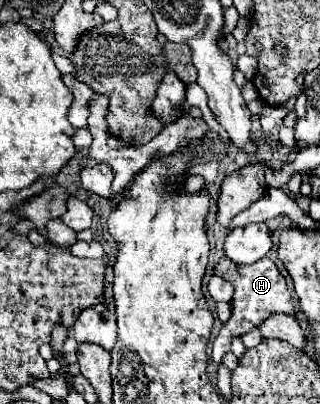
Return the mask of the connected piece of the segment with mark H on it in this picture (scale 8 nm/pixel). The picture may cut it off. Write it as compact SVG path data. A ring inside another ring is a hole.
M222 257L218 267L214 269L214 273L234 285L232 317L222 325L218 337L214 339L214 347L212 347L212 359L216 363L220 363L226 353L230 353L230 343L234 337L242 337L250 329L260 327L270 315L274 315L274 313L284 313L284 315L292 315L292 317L296 315L292 297L286 287L286 279L282 277L278 267L268 257L264 257L252 265L236 265L236 263L230 263L230 259Z

